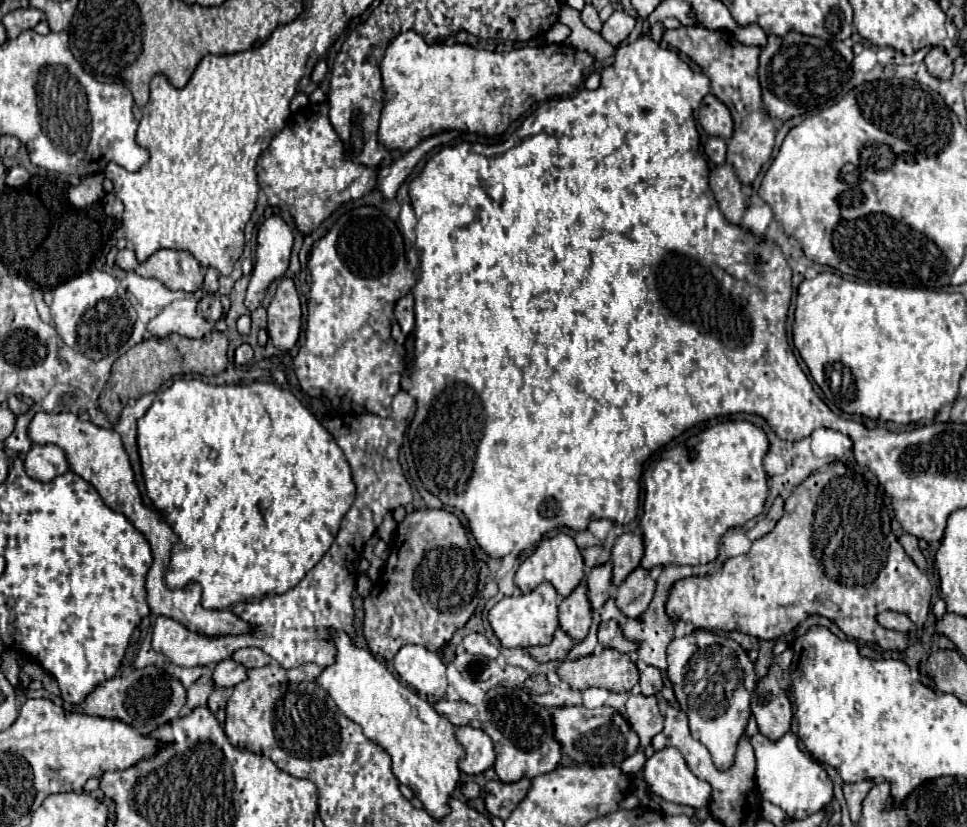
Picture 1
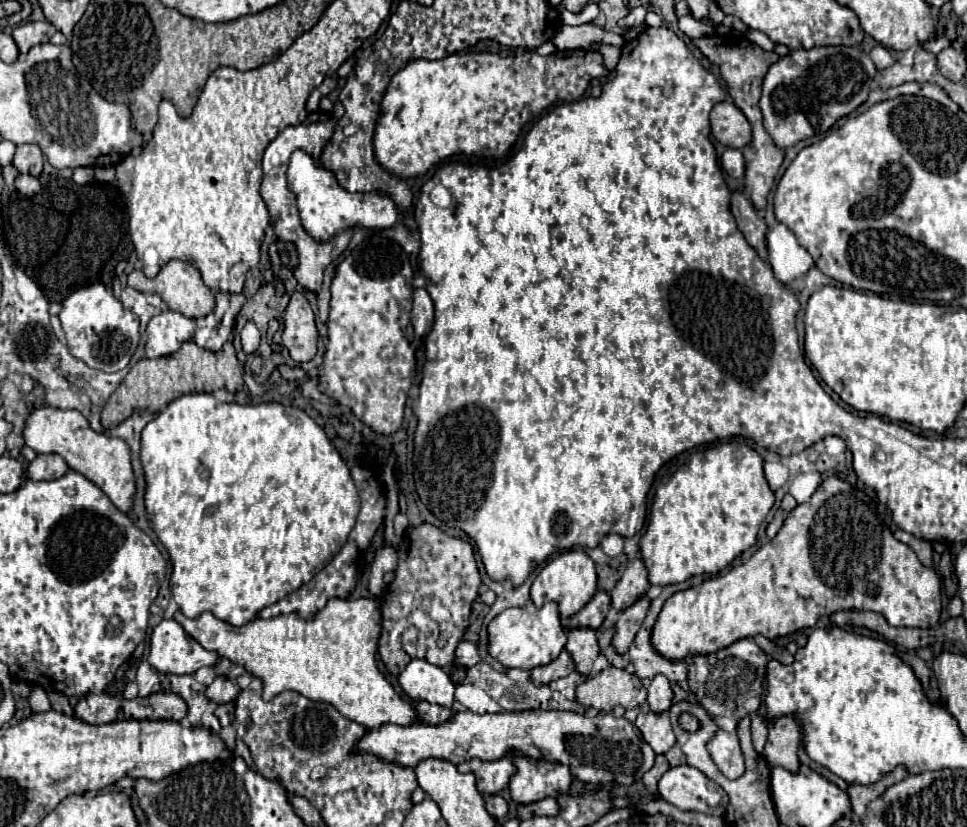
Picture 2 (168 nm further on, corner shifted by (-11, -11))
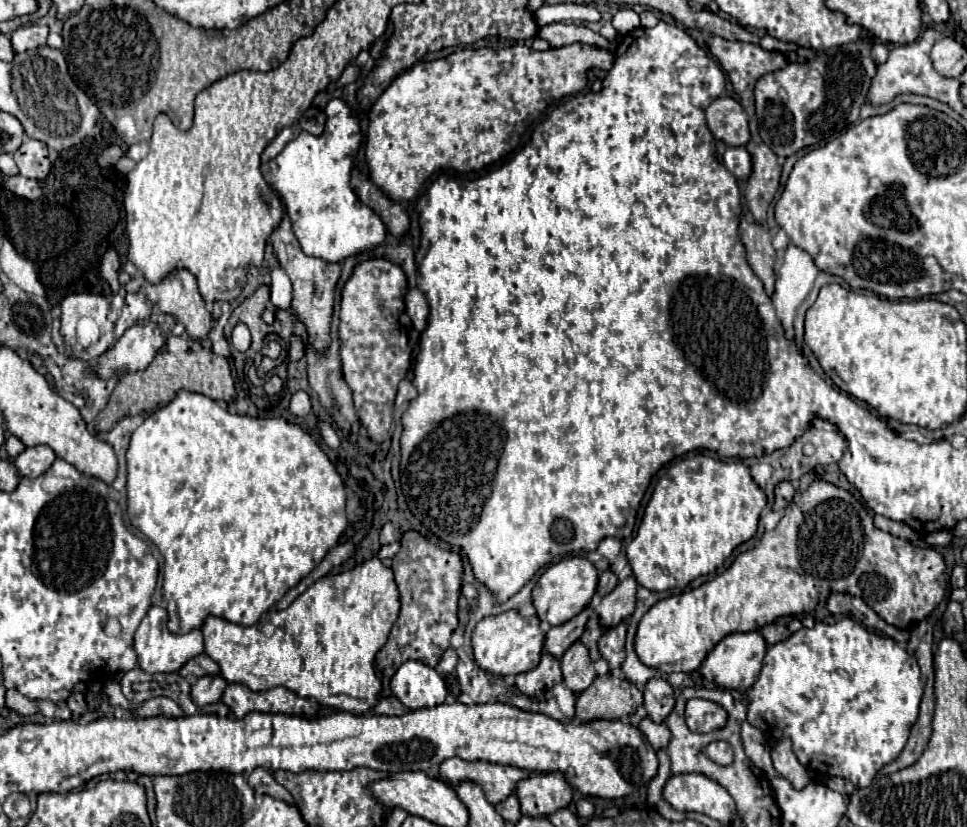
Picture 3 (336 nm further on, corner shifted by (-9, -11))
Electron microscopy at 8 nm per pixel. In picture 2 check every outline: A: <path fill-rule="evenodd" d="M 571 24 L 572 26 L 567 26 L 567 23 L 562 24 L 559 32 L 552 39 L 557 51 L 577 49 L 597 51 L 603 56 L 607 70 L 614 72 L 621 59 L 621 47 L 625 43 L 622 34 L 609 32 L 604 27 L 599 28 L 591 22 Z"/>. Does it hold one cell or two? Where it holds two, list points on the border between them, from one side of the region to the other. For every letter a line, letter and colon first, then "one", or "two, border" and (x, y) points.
A: two, border (590, 49), (598, 42), (614, 45), (620, 49)

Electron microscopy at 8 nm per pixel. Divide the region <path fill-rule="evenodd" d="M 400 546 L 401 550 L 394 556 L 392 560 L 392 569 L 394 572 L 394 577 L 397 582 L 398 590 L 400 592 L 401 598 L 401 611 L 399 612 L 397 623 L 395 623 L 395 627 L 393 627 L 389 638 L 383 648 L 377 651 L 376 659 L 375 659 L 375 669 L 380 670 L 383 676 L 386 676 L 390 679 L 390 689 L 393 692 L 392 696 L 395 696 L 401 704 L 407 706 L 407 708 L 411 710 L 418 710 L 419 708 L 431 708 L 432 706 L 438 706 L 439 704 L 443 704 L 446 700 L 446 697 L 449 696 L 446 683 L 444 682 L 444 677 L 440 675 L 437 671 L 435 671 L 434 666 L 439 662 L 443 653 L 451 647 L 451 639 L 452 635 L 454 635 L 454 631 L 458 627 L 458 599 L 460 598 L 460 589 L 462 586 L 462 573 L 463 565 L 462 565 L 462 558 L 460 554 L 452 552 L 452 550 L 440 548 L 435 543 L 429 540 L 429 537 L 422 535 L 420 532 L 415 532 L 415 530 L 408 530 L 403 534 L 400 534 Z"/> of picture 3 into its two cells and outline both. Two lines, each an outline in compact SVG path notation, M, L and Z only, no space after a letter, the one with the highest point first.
M411 529L399 537L401 550L392 560L392 569L400 592L401 611L374 663L375 669L389 679L410 659L434 668L451 647L452 635L458 627L458 599L464 572L460 554L440 548L422 533Z
M411 659L393 673L390 686L392 696L411 710L438 706L449 696L442 675L427 664Z

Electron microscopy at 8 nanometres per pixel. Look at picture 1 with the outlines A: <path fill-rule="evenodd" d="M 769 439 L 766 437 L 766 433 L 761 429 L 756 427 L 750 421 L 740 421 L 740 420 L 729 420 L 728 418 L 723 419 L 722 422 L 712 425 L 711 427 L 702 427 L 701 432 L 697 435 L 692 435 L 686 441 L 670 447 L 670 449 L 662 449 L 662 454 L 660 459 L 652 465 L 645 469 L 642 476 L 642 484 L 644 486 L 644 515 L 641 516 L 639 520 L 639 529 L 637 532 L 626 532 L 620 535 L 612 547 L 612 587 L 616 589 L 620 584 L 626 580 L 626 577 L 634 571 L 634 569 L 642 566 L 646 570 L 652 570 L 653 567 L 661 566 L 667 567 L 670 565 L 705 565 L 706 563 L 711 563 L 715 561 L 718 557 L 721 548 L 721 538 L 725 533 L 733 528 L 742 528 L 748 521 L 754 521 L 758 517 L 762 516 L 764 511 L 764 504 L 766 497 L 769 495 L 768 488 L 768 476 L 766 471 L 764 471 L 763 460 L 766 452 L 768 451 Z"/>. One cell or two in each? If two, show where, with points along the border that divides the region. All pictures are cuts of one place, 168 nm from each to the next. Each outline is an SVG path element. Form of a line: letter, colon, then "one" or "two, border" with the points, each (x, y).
A: two, border (637, 532), (640, 534), (643, 543), (643, 554), (639, 560), (640, 565)

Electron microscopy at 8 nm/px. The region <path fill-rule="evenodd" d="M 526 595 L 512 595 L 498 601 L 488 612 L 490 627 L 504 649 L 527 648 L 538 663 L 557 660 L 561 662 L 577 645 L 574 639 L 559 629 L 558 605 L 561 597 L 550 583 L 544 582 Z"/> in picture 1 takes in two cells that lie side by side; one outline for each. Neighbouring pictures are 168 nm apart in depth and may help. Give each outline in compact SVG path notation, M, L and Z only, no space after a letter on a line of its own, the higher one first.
M544 582L526 595L512 595L498 601L488 612L490 627L504 649L546 646L559 628L558 605L561 597L550 583Z
M562 629L555 631L551 643L546 646L536 646L527 648L528 653L538 661L538 663L548 663L557 660L561 662L569 655L570 650L577 645L574 639L570 638Z

